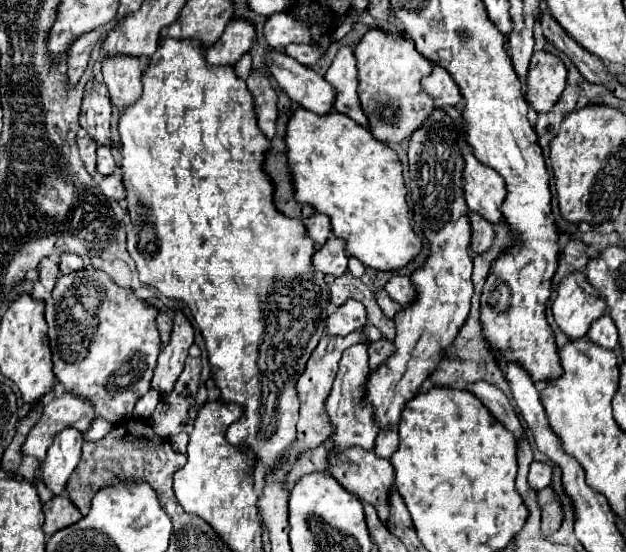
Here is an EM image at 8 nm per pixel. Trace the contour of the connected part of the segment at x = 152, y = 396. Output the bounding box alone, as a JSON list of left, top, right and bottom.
[132,388,160,420]

